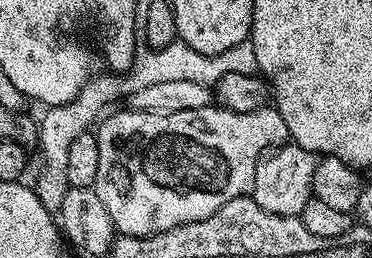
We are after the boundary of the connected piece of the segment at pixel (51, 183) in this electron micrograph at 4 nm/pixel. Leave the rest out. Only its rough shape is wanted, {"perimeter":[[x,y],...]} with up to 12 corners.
{"perimeter":[[104,72],[72,102],[47,107],[32,180],[54,206],[68,187],[72,138],[91,131],[104,108],[140,90],[138,78]]}

